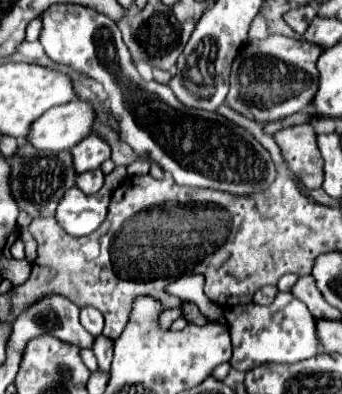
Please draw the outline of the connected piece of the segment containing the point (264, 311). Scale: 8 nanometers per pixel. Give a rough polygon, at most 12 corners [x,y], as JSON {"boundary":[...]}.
{"boundary":[[290,292],[228,308],[230,364],[294,364],[320,352]]}

